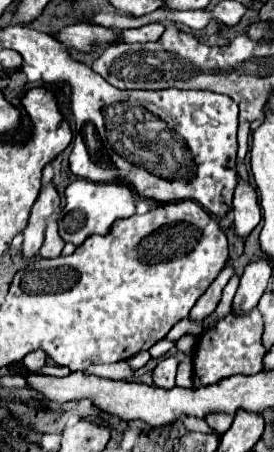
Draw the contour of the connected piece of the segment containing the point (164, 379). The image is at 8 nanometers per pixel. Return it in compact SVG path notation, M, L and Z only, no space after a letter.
M167 357L167 359L161 359L157 363L157 367L153 369L153 383L157 387L173 387L175 385L175 373L177 373L177 365L179 365L179 359L177 357Z

